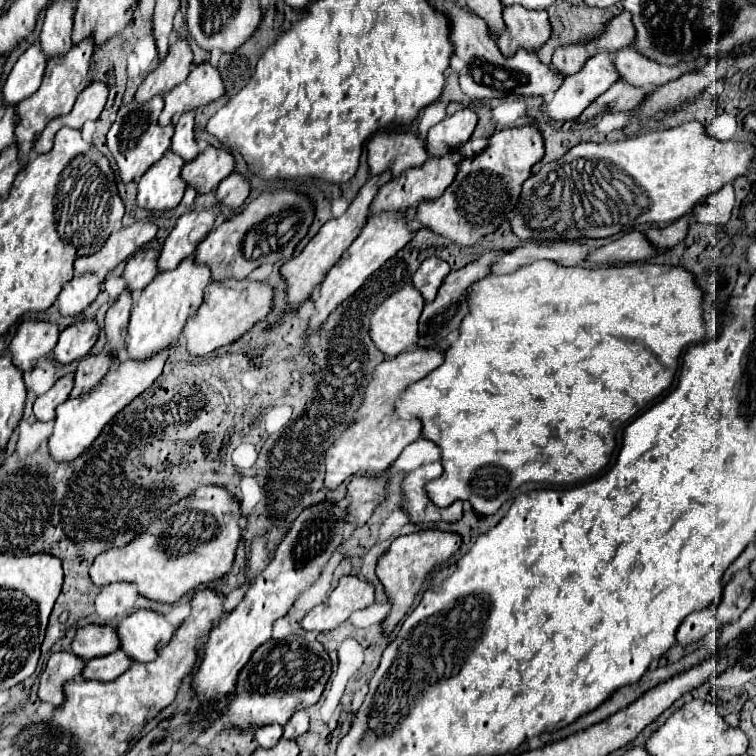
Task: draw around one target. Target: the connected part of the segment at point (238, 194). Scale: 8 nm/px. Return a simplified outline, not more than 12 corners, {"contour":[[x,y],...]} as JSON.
{"contour":[[230,174],[216,188],[218,204],[238,210],[250,194],[248,182]]}

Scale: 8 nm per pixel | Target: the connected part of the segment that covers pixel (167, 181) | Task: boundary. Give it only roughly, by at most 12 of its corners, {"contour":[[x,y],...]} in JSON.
{"contour":[[166,152],[140,180],[142,210],[180,204],[184,162]]}

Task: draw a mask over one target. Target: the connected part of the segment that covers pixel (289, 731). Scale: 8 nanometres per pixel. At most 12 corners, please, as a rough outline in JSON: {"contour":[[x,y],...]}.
{"contour":[[298,710],[284,726],[284,738],[308,732],[308,712]]}

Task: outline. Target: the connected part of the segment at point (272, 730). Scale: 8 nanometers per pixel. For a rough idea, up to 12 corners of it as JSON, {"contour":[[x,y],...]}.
{"contour":[[270,724],[254,730],[262,748],[282,738],[282,726]]}

